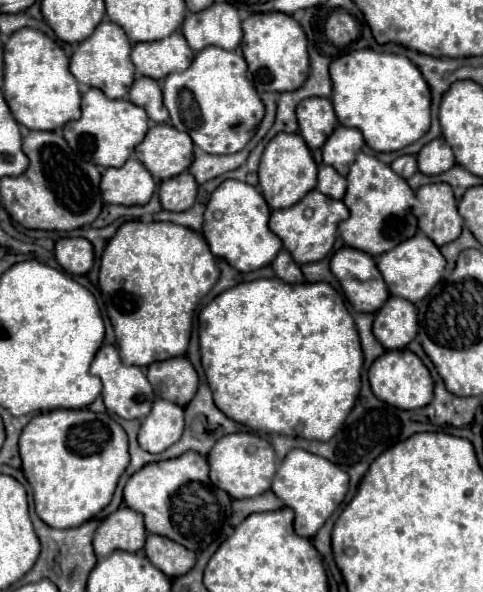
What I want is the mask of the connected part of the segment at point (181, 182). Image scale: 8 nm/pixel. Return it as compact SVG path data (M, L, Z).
M182 172L174 178L168 178L160 182L158 186L158 198L164 210L172 212L184 212L188 210L196 200L196 180L190 172Z

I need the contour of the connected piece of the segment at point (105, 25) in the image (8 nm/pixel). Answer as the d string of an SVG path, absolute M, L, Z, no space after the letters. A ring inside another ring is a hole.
M100 22L90 38L80 42L70 58L70 72L86 86L100 88L108 98L124 98L134 80L134 64L130 60L130 40L114 22Z

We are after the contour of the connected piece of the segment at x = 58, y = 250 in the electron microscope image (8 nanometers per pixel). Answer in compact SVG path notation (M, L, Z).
M60 238L54 248L58 264L68 274L86 274L94 264L94 250L86 238Z

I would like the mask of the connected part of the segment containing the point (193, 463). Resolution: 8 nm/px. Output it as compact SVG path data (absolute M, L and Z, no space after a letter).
M184 452L182 456L172 458L172 460L146 464L138 472L134 472L124 486L124 502L132 510L136 510L144 516L144 524L146 524L148 532L166 536L166 538L170 538L170 540L174 540L174 542L178 542L184 548L194 550L194 552L200 552L210 540L214 540L220 534L226 520L230 518L230 502L232 500L228 496L228 508L226 508L224 496L226 494L222 490L216 490L210 484L210 480L208 480L208 460L204 456L200 456L198 452Z

